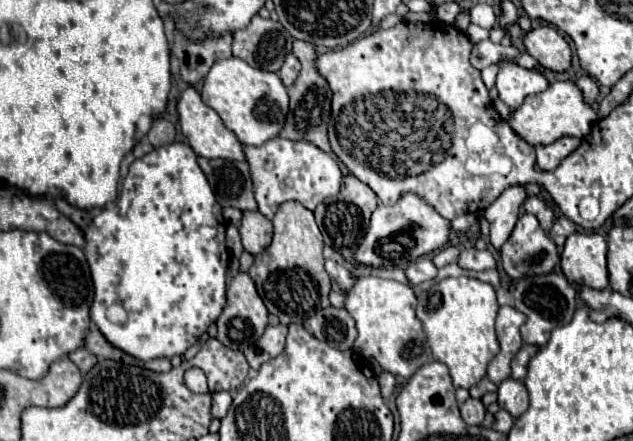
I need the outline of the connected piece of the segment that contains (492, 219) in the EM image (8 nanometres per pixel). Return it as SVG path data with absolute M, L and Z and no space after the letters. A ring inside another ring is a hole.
M512 186L504 190L504 194L484 210L484 218L490 222L490 244L496 250L500 250L502 244L510 238L524 200L524 186Z

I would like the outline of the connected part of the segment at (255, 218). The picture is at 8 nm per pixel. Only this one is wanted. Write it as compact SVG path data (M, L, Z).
M246 210L240 224L240 238L242 238L244 252L250 252L252 256L256 256L272 240L272 222L264 218L260 212Z

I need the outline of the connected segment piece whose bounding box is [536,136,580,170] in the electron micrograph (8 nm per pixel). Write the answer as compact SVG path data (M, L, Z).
M564 136L556 140L550 146L538 146L536 156L538 156L538 166L542 170L554 170L568 154L572 154L580 146L580 138L574 136Z

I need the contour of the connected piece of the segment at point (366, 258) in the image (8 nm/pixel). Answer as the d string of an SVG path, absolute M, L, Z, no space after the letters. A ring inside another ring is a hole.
M406 194L394 206L378 206L372 212L370 228L358 246L354 258L360 266L372 268L406 268L416 258L440 250L448 242L450 222L440 218L420 196Z

